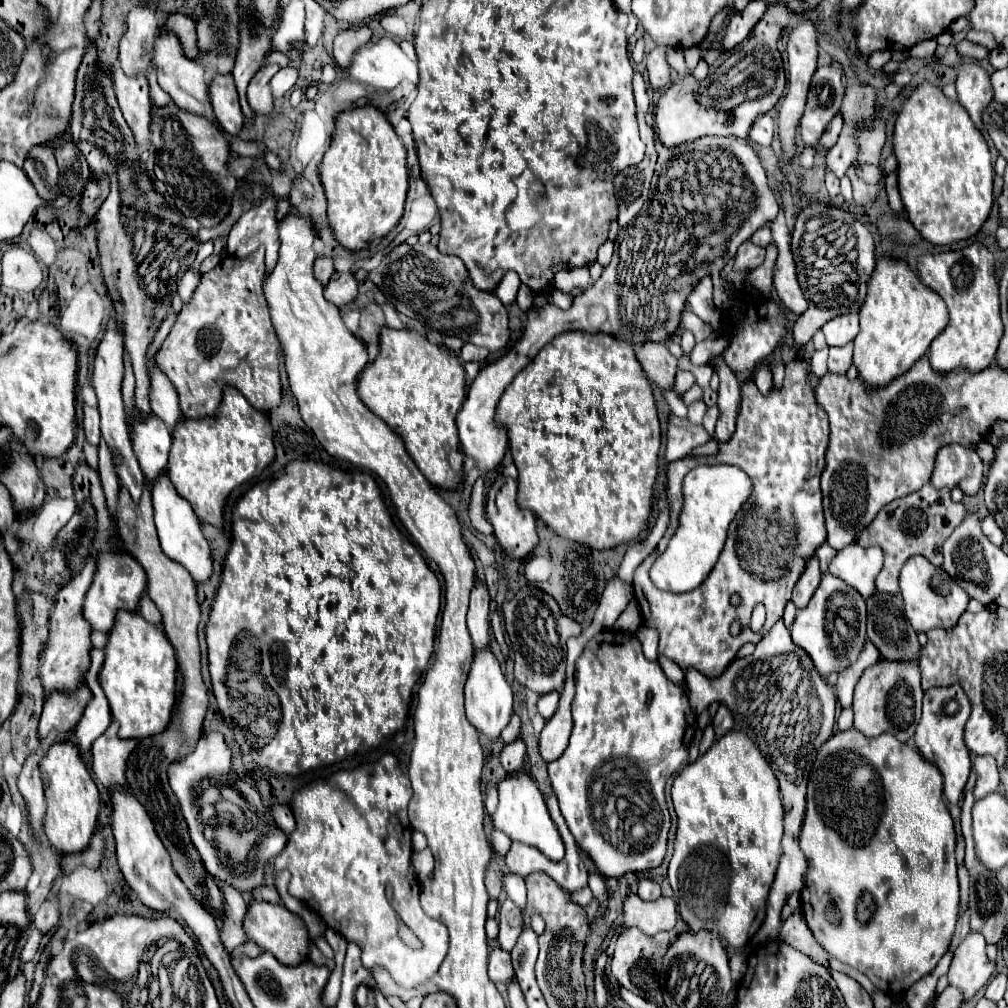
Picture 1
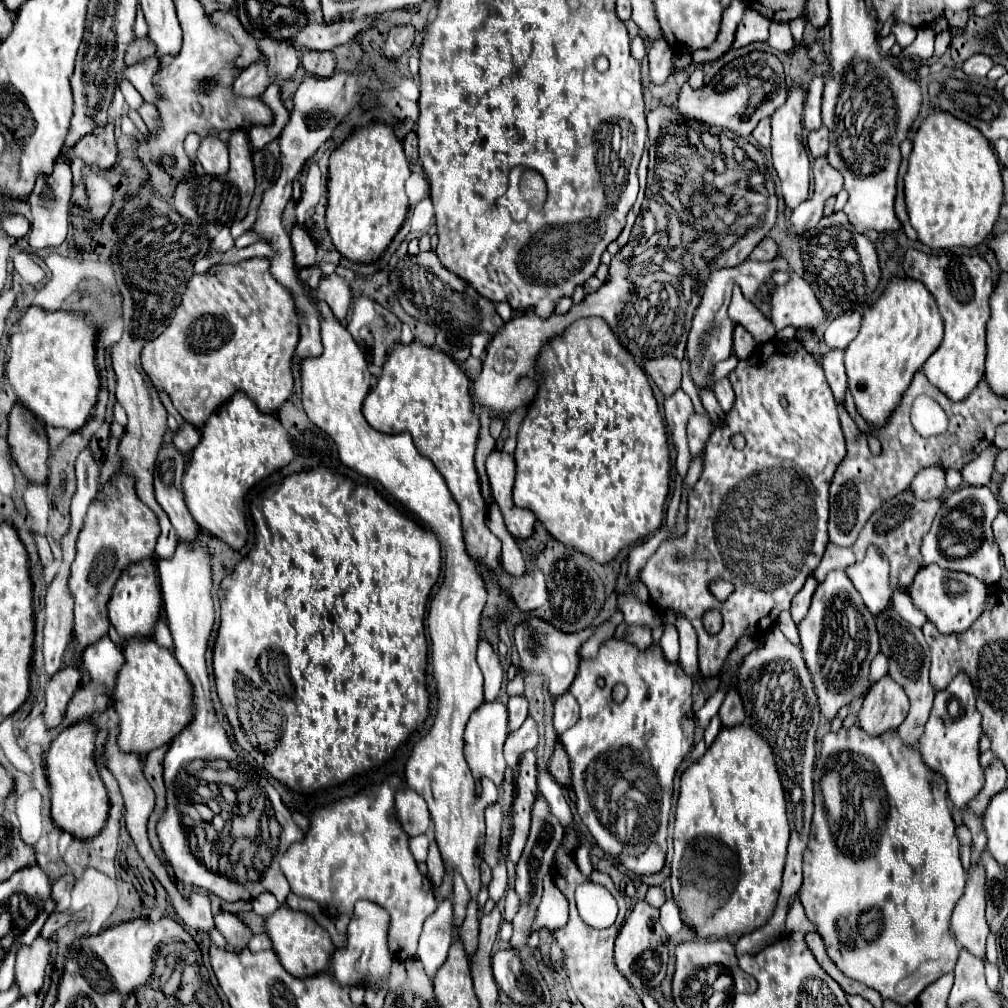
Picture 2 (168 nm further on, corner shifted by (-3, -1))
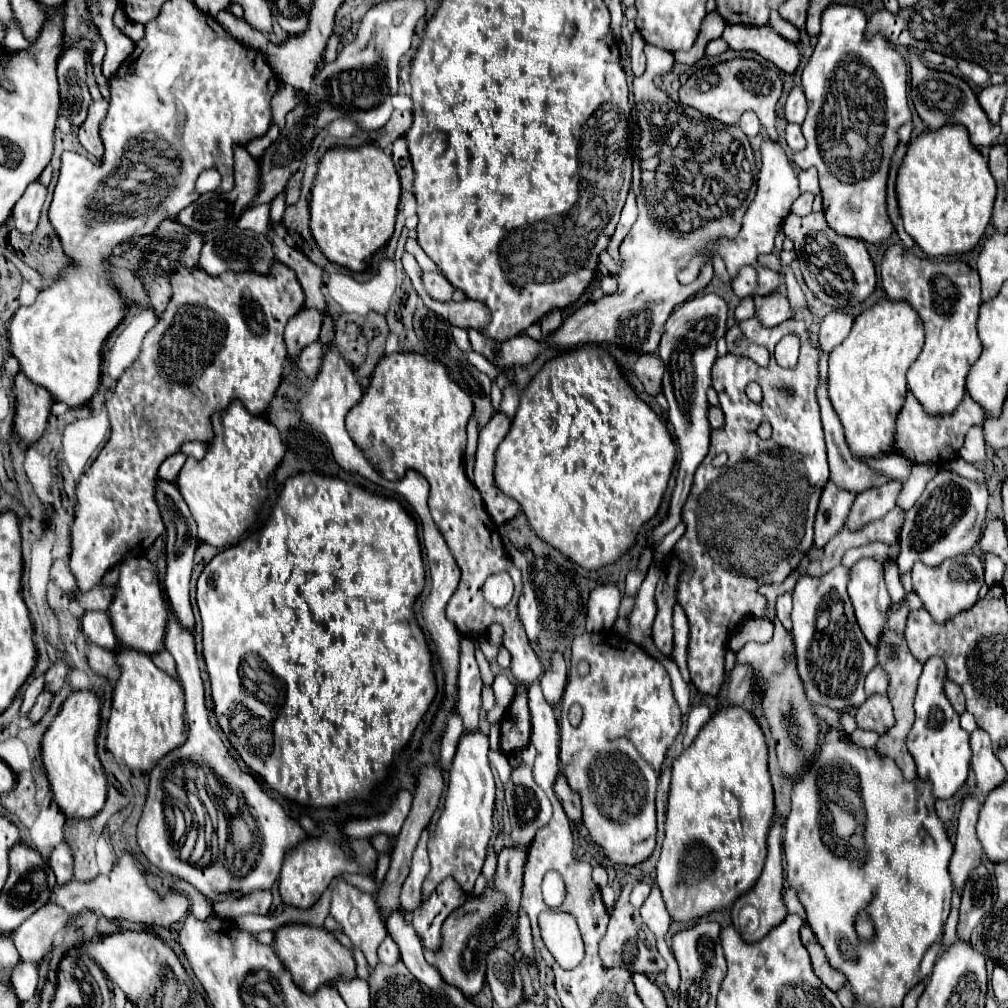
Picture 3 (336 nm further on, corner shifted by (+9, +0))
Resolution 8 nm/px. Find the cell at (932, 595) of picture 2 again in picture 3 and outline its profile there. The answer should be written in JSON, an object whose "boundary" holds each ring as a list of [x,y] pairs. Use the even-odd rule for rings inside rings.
{"boundary":[[[970,554],[966,558],[952,558],[942,562],[940,566],[928,566],[928,564],[914,564],[912,568],[912,586],[914,592],[920,596],[924,608],[930,612],[934,622],[946,622],[948,618],[960,614],[966,608],[972,608],[978,600],[980,586],[984,584],[984,568],[976,554]]]}

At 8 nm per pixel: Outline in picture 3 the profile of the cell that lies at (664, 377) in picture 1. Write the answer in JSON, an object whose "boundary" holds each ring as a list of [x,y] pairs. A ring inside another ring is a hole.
{"boundary":[[[640,354],[632,366],[634,376],[646,386],[646,392],[656,396],[662,390],[664,378],[664,362],[660,362],[658,354]]]}

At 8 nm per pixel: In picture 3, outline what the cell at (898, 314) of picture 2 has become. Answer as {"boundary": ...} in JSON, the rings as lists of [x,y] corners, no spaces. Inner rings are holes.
{"boundary":[[[880,298],[872,308],[856,316],[850,338],[830,352],[828,366],[828,396],[842,422],[846,442],[856,458],[878,458],[892,446],[894,420],[902,408],[906,396],[906,372],[918,358],[924,346],[924,326],[918,312],[908,302],[892,302],[890,298]]]}

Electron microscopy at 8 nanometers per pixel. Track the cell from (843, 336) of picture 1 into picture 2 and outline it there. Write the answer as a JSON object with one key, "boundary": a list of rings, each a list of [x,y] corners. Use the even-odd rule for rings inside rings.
{"boundary":[[[844,313],[832,319],[824,331],[824,341],[832,349],[846,349],[860,331],[860,313]]]}

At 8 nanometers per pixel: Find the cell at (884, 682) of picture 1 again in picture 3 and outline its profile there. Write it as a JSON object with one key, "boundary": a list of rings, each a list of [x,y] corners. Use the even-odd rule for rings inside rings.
{"boundary":[[[872,694],[868,700],[856,710],[856,724],[862,730],[874,730],[884,734],[888,728],[894,726],[894,712],[888,696]]]}

